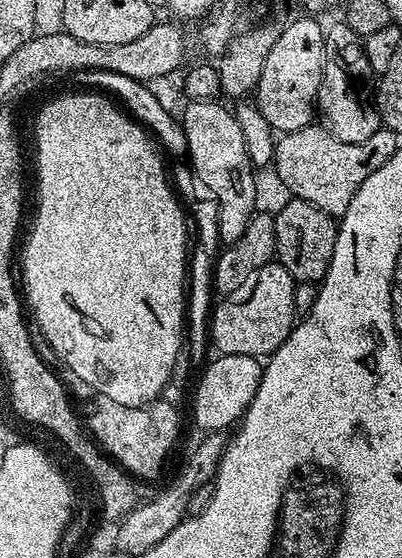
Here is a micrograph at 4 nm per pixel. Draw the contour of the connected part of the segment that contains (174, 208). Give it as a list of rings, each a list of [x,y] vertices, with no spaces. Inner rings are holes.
[[[82,93],[86,94],[66,94],[63,98],[52,99],[47,106],[39,108],[38,115],[34,118],[34,158],[38,161],[38,211],[34,214],[34,227],[31,228],[30,235],[26,238],[26,247],[22,250],[20,278],[21,281],[22,278],[26,281],[24,298],[28,306],[30,301],[30,306],[34,309],[34,318],[38,321],[47,344],[54,349],[55,356],[79,378],[77,381],[81,385],[95,387],[97,393],[107,402],[115,402],[121,406],[147,406],[163,397],[162,389],[169,384],[170,377],[174,374],[178,353],[182,354],[184,350],[188,214],[185,209],[182,211],[182,206],[178,203],[179,195],[168,177],[167,167],[166,170],[162,167],[163,155],[152,141],[151,135],[135,122],[125,109],[115,105],[105,93]]]

